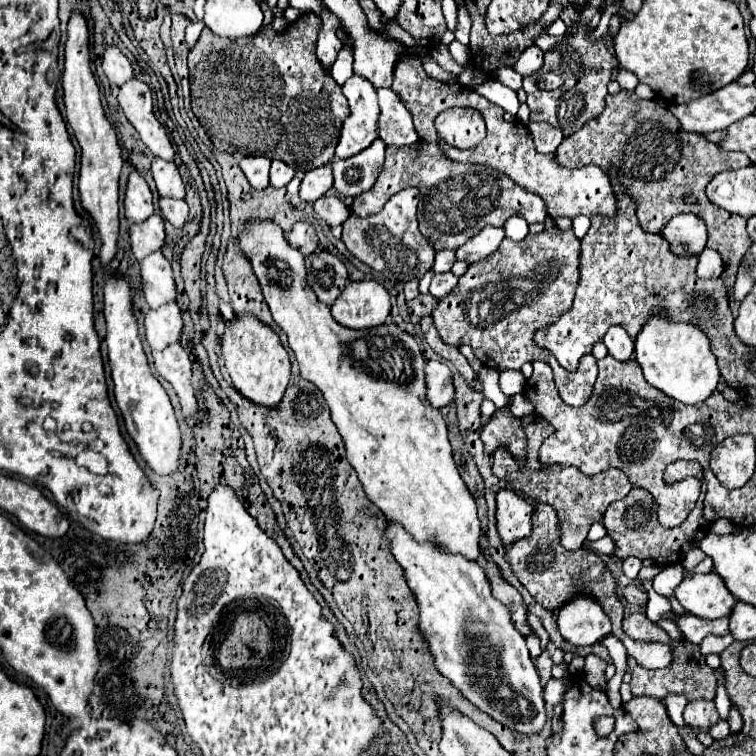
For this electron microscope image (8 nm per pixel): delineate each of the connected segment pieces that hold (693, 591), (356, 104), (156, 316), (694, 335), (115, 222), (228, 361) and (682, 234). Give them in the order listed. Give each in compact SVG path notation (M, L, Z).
M716 571L684 577L674 589L674 597L688 613L702 619L728 617L736 603L734 595L726 589L722 577Z
M352 75L342 91L350 103L350 117L342 125L340 141L336 147L338 159L354 157L378 139L378 101L376 89L370 81L360 75Z
M176 303L164 305L158 311L148 311L144 319L146 341L154 351L164 351L172 343L180 343L180 335L184 329L182 311Z
M662 309L640 329L636 337L636 361L640 363L644 377L652 387L686 405L696 405L708 399L720 381L720 369L710 349L710 339L700 325L666 319Z
M72 9L68 21L68 39L64 47L64 103L66 103L66 119L80 143L82 157L80 157L80 201L88 215L94 219L94 225L102 237L100 261L106 265L114 259L116 253L116 239L119 235L119 178L122 169L120 145L116 131L108 123L102 103L100 103L100 87L90 69L90 31L88 21L80 9Z
M236 315L236 319L230 325L226 325L222 339L222 359L232 379L232 385L244 397L266 407L276 407L282 401L290 381L290 359L284 347L280 345L278 335L268 325L258 321L254 315Z
M682 213L670 219L670 223L662 229L662 237L666 237L670 249L678 255L698 255L706 245L706 225L694 213Z

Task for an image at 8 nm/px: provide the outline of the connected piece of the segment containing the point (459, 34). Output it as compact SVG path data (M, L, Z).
M464 5L458 7L458 25L456 25L456 39L462 45L468 45L468 37L470 37L470 15L468 9Z

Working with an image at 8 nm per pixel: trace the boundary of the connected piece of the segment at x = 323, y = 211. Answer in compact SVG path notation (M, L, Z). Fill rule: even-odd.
M324 195L318 201L314 201L314 211L330 227L342 225L346 221L346 215L350 215L348 205L340 197L336 197L336 195Z

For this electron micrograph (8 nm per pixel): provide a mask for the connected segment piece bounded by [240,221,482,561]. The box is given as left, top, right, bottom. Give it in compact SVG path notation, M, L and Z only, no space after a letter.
M260 221L244 229L240 237L240 249L252 261L272 319L286 333L290 349L294 351L300 365L300 375L306 381L312 381L328 401L332 421L346 443L348 461L356 469L370 501L380 507L388 519L400 523L414 541L430 541L444 551L450 551L454 555L458 553L470 561L478 561L478 541L482 535L478 507L454 463L452 447L448 441L448 425L440 409L426 399L426 357L418 341L394 323L384 323L378 329L374 327L366 333L336 323L330 307L320 303L314 289L306 285L304 255L288 245L284 231L272 221Z

